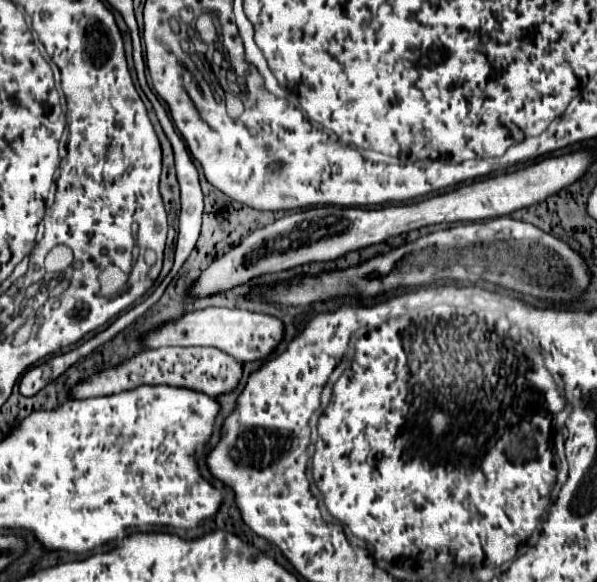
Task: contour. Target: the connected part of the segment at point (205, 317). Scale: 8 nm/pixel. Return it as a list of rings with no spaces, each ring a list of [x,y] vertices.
[[[209,307],[203,311],[185,313],[181,319],[167,323],[143,339],[147,349],[157,349],[165,345],[179,345],[179,347],[215,347],[223,353],[231,353],[231,357],[247,363],[265,359],[283,339],[283,323],[271,315],[241,311],[241,309],[217,309]]]

